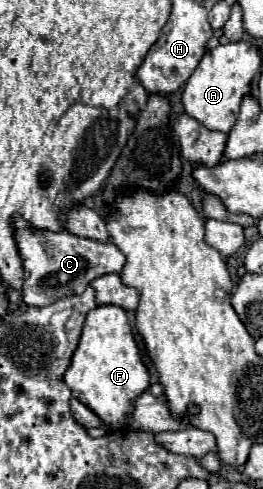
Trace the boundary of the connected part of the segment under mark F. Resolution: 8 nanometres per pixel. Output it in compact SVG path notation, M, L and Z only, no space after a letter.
M96 306L88 312L80 344L64 374L72 396L86 404L104 424L122 428L132 412L132 400L150 386L148 368L140 358L140 350L132 336L128 312L120 306Z

